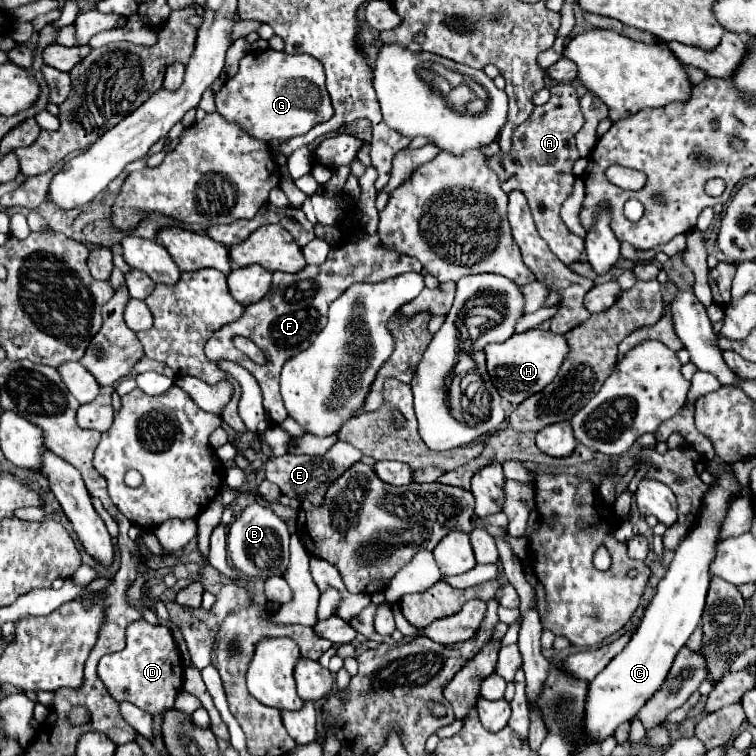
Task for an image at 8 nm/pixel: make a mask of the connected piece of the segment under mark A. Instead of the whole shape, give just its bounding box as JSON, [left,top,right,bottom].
[486,83,584,265]

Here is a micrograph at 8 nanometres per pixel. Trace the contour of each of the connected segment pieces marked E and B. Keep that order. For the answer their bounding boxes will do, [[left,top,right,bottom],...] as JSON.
[[264,441,362,505],[228,505,290,579]]

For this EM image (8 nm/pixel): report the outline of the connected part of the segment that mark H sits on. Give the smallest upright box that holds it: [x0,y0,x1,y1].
[484,327,568,405]

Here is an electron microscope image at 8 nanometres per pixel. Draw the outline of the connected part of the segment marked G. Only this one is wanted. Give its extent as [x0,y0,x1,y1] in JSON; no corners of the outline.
[216,51,332,141]

